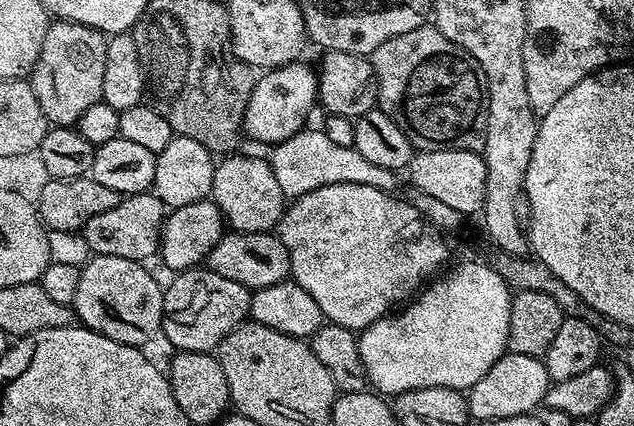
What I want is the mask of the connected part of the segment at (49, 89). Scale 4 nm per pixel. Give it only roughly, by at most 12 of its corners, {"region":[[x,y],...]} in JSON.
{"region":[[52,22],[29,82],[48,124],[102,100],[104,32]]}

